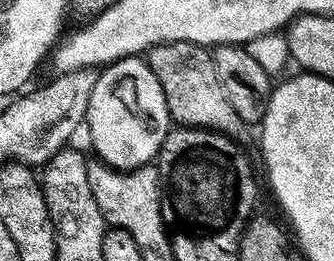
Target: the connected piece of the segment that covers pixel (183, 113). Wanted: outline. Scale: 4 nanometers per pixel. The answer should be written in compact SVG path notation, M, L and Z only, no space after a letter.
M163 42L147 50L146 63L158 78L158 83L162 84L166 108L176 126L217 130L227 138L235 138L241 144L247 143L249 123L244 122L242 116L234 112L230 100L226 100L226 91L222 84L218 84L218 72L214 72L214 60L209 47L189 42Z

